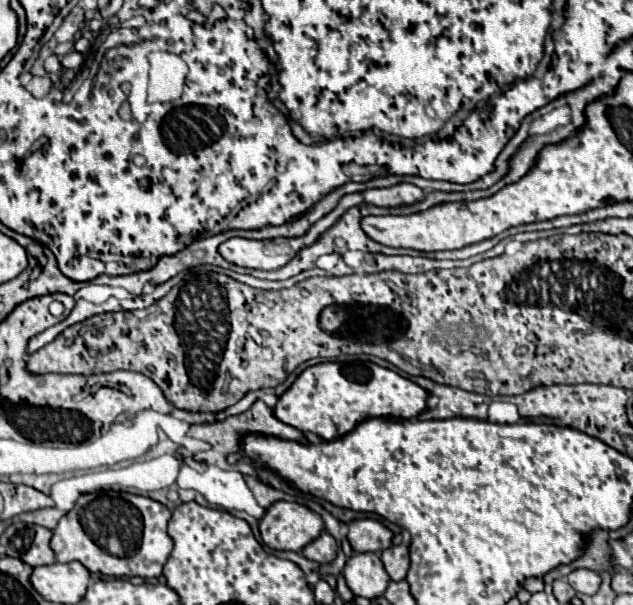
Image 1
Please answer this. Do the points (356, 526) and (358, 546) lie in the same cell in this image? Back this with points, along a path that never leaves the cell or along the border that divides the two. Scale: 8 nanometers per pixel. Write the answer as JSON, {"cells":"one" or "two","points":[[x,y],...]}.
{"cells":"one","points":[[354,536]]}

